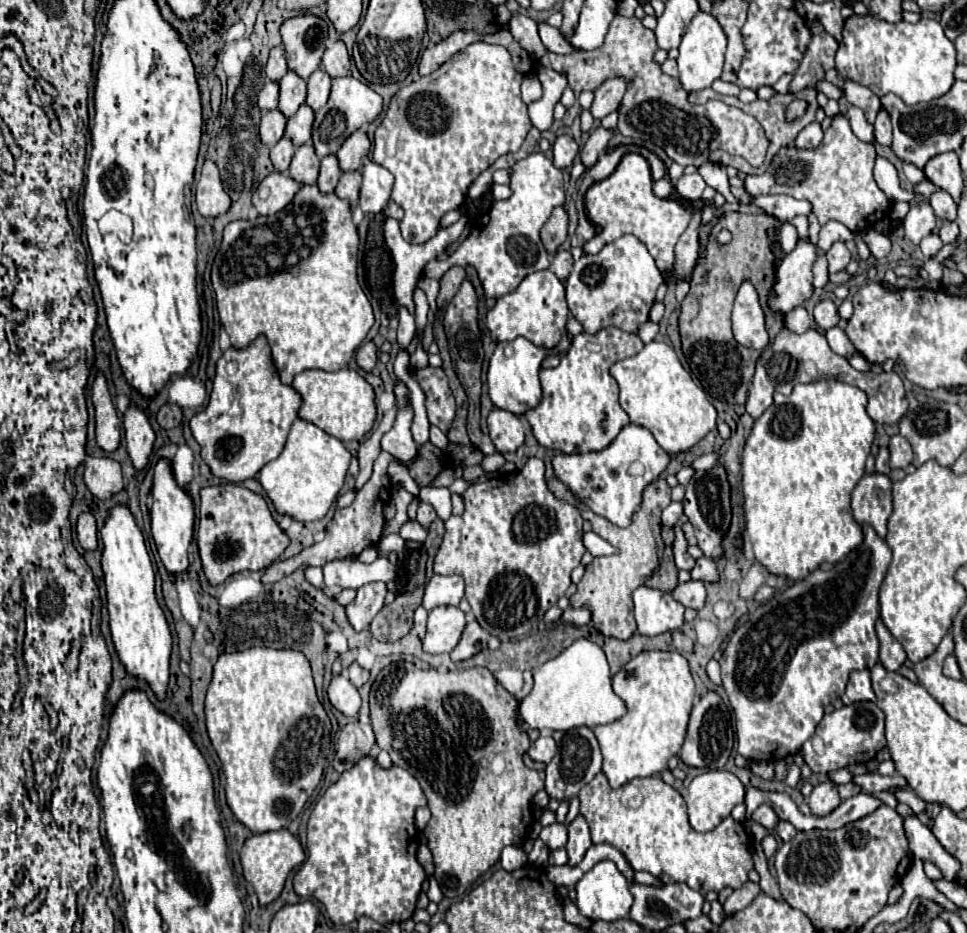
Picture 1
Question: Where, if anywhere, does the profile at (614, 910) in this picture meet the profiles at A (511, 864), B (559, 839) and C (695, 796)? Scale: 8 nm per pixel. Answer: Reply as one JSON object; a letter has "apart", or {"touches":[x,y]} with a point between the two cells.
{"A":"apart","B":"apart","C":"apart"}

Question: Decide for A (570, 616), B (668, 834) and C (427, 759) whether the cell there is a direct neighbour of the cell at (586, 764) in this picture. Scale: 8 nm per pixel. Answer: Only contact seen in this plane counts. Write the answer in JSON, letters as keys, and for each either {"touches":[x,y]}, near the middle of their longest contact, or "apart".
{"A":"apart","B":{"touches":[587,782]},"C":{"touches":[544,780]}}

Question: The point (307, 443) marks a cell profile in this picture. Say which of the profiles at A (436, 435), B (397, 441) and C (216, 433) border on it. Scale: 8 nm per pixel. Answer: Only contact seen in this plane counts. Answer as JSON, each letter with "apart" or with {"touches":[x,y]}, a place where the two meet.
{"A":"apart","B":"apart","C":{"touches":[281,451]}}

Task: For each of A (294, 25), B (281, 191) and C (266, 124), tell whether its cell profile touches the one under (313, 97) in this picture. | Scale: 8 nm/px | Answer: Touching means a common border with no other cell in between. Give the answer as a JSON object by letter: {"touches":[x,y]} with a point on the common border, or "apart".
{"A":{"touches":[312,72]},"B":"apart","C":"apart"}

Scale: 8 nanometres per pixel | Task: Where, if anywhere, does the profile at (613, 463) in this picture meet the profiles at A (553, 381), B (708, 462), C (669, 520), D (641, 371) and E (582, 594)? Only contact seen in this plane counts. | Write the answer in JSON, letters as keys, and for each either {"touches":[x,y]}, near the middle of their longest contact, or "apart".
{"A":{"touches":[595,450]},"B":"apart","C":"apart","D":{"touches":[653,437]},"E":{"touches":[599,514]}}

